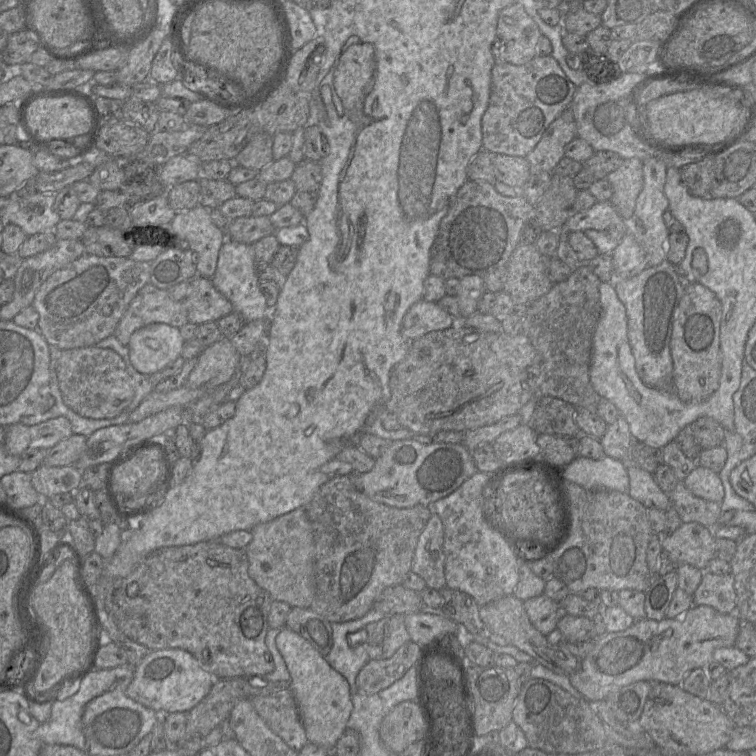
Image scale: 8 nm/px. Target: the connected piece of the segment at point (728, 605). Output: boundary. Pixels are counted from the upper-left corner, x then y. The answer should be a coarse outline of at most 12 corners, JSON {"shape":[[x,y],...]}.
{"shape":[[704,571],[693,606],[735,614],[733,575]]}

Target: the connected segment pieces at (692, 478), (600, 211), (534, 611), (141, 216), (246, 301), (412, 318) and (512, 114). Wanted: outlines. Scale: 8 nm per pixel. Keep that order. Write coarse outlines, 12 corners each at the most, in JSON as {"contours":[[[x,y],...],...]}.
{"contours":[[[697,465],[683,481],[695,496],[721,503],[719,475]],[[610,201],[575,213],[565,232],[607,231],[619,220]],[[545,594],[523,602],[544,636],[557,628],[561,607]],[[166,196],[131,203],[133,232],[165,232],[176,215]],[[226,240],[214,287],[245,323],[269,318],[251,244]],[[421,299],[404,315],[401,334],[412,342],[457,321]],[[551,55],[495,62],[483,150],[526,157],[576,88]]]}

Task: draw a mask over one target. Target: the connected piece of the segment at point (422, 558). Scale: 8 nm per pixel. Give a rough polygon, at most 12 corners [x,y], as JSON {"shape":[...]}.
{"shape":[[432,513],[411,571],[427,587],[446,587],[442,521]]}

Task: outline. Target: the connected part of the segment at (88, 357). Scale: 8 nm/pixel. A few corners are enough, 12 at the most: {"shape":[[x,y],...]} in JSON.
{"shape":[[62,350],[64,403],[81,416],[118,416],[134,396],[122,357]]}

